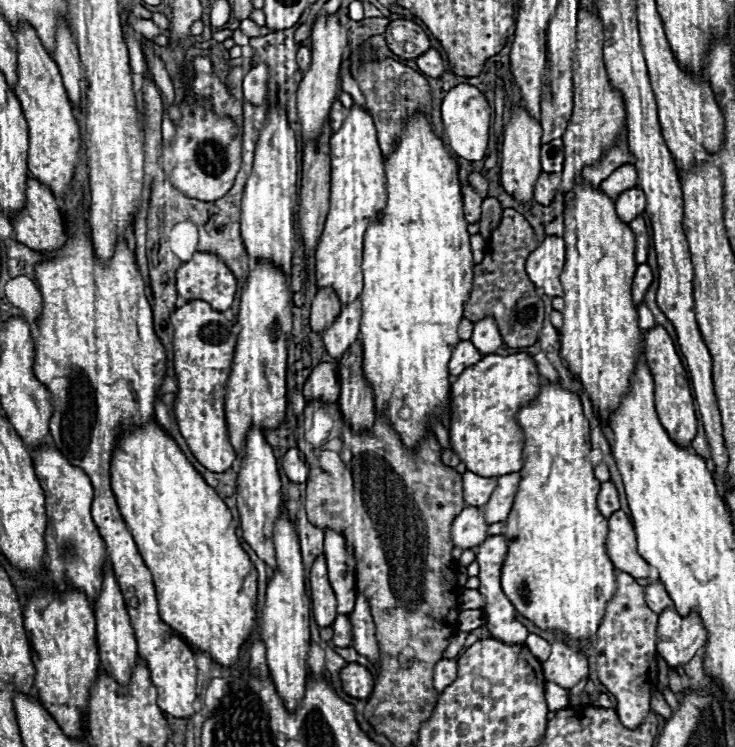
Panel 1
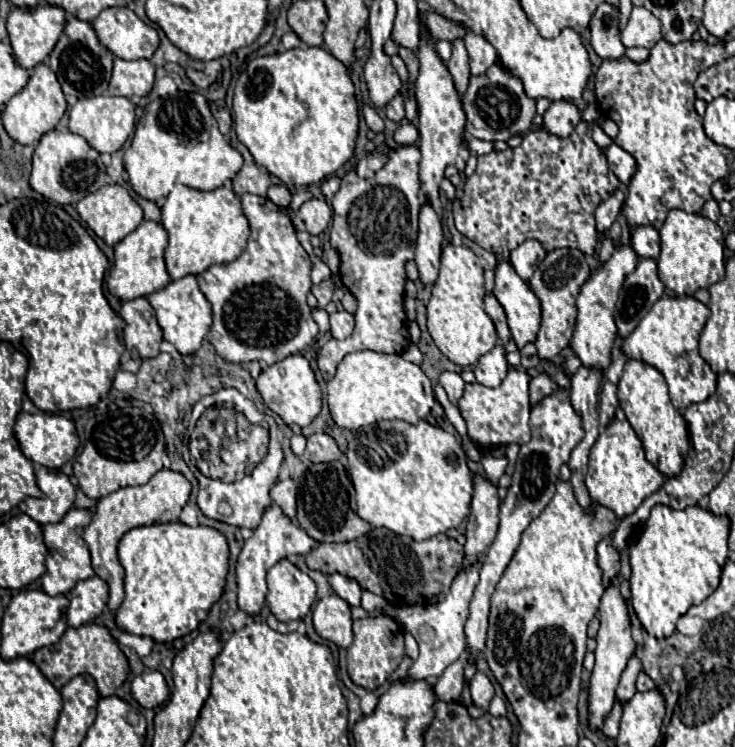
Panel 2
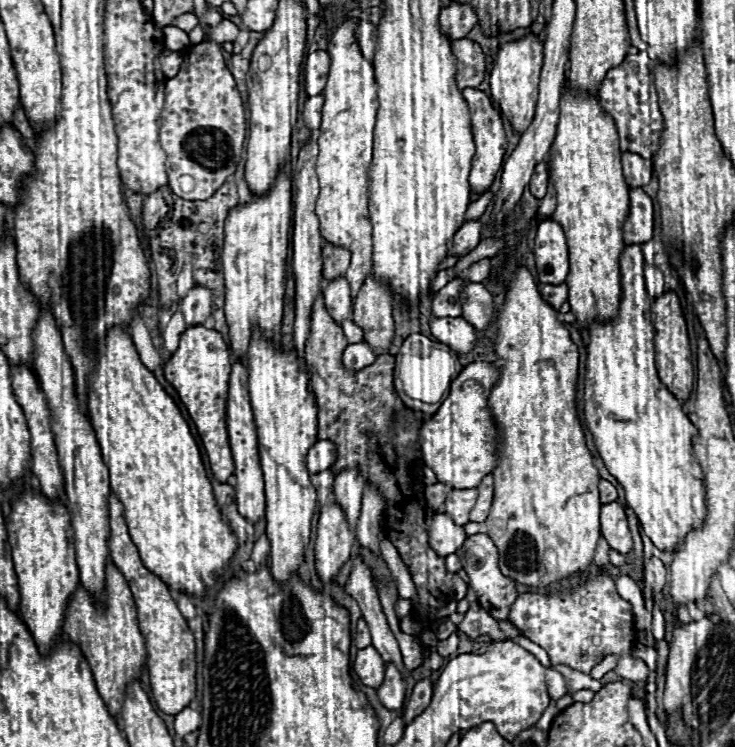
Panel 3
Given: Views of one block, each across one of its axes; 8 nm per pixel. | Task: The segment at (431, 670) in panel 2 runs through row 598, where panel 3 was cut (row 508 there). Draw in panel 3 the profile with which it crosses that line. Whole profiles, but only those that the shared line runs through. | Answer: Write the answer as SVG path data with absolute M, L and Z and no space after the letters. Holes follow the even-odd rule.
M470 488L470 490L452 490L446 498L446 502L442 504L442 512L446 512L458 526L468 524L468 512L472 510L474 502L478 498L478 490Z

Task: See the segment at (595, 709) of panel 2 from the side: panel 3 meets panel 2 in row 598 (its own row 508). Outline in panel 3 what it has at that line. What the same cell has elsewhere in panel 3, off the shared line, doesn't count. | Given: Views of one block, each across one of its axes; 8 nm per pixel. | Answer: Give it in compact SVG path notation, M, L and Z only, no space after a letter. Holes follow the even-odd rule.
M618 502L604 504L600 510L600 522L602 522L602 536L608 540L610 548L618 550L620 554L632 550L632 536L628 530L624 506L620 506Z

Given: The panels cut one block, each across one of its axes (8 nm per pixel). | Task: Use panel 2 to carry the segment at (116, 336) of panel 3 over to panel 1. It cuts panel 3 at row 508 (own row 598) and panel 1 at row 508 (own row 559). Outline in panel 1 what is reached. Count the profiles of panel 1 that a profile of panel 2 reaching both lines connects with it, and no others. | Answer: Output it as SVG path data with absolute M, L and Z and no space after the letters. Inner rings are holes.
M152 420L146 428L132 428L128 432L128 436L120 438L112 456L112 466L110 466L110 474L112 474L112 490L114 496L118 500L122 518L126 522L126 526L132 532L132 538L138 546L140 556L144 558L148 570L152 572L154 578L154 586L156 586L156 596L158 596L158 608L160 608L160 618L180 636L184 638L186 644L190 644L196 650L202 650L206 654L210 654L210 658L220 664L220 666L234 666L238 662L242 644L250 638L254 626L256 626L256 592L258 592L258 572L250 560L250 556L246 554L246 550L240 546L240 540L236 536L236 530L232 530L232 512L228 510L228 506L218 498L218 494L204 482L204 478L200 478L200 474L196 472L196 468L186 460L186 456L180 452L178 444L174 442L172 436L168 436L156 420Z

